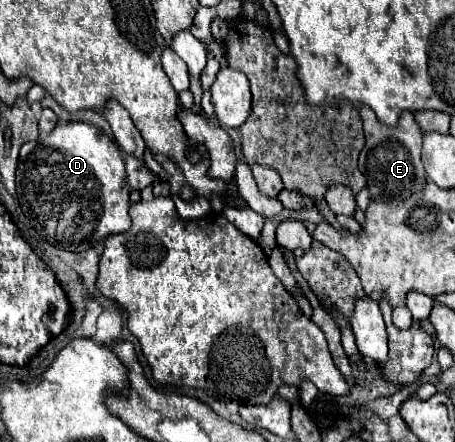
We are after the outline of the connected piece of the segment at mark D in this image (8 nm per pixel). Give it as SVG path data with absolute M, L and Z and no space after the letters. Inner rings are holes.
M88 123L56 125L50 135L28 141L20 149L16 191L22 213L50 245L82 253L108 235L130 229L128 179L120 147Z

